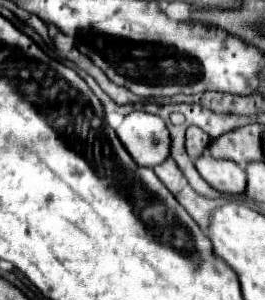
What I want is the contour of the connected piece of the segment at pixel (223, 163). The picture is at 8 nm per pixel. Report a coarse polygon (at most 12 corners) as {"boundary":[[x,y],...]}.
{"boundary":[[209,153],[195,159],[199,175],[217,191],[243,193],[245,171]]}

